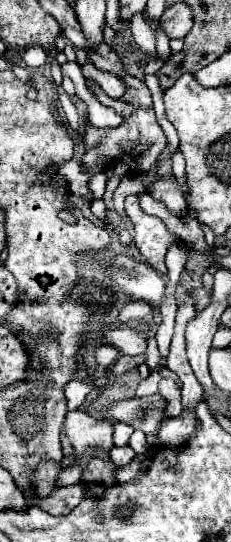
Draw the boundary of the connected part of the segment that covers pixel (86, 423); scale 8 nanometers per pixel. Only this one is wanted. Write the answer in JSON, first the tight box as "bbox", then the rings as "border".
{"bbox":[61,409,113,485],"border":[[[79,409],[65,415],[63,429],[75,449],[75,461],[63,469],[61,485],[73,485],[81,481],[85,465],[97,451],[113,449],[113,425],[109,425],[109,421],[99,421]]]}

